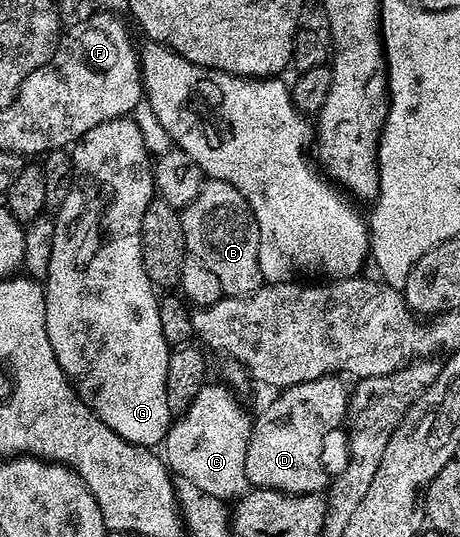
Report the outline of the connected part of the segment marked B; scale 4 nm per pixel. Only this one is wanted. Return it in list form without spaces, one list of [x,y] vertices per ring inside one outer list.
[[[207,180],[200,195],[181,210],[186,252],[204,267],[210,268],[227,297],[246,297],[261,289],[264,282],[260,275],[260,227],[246,197],[226,181]]]

